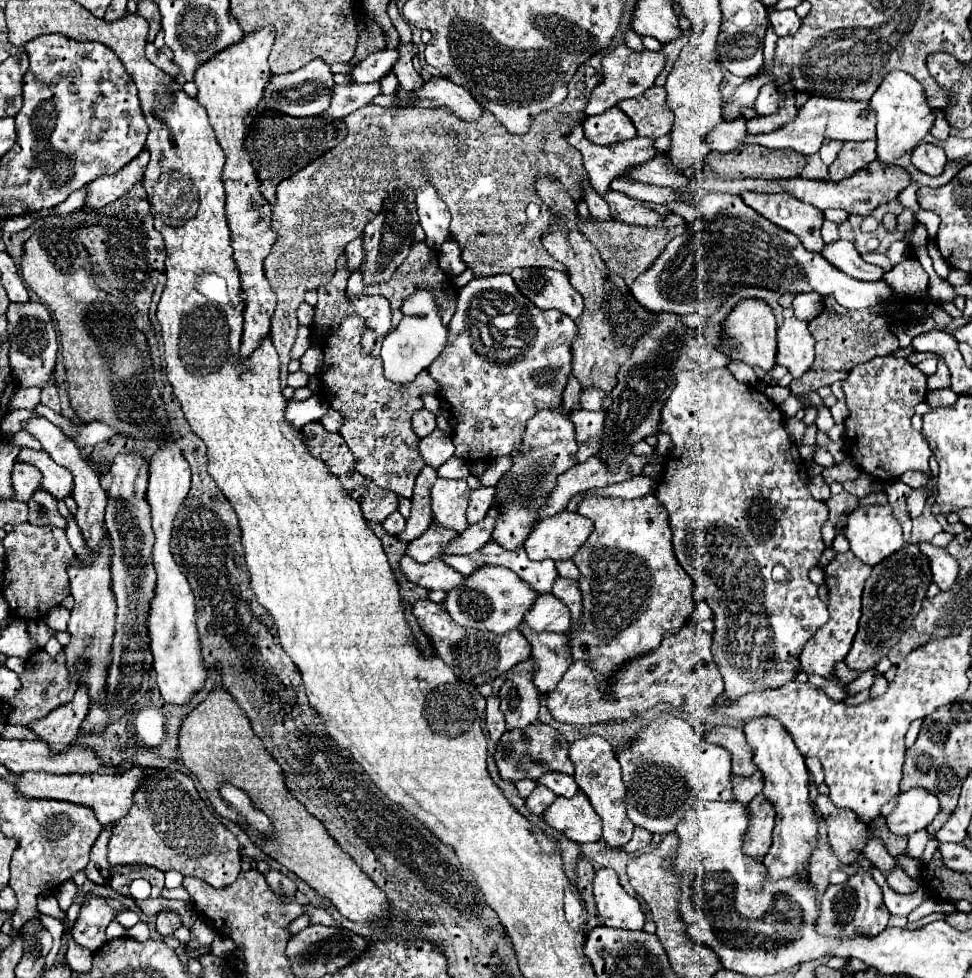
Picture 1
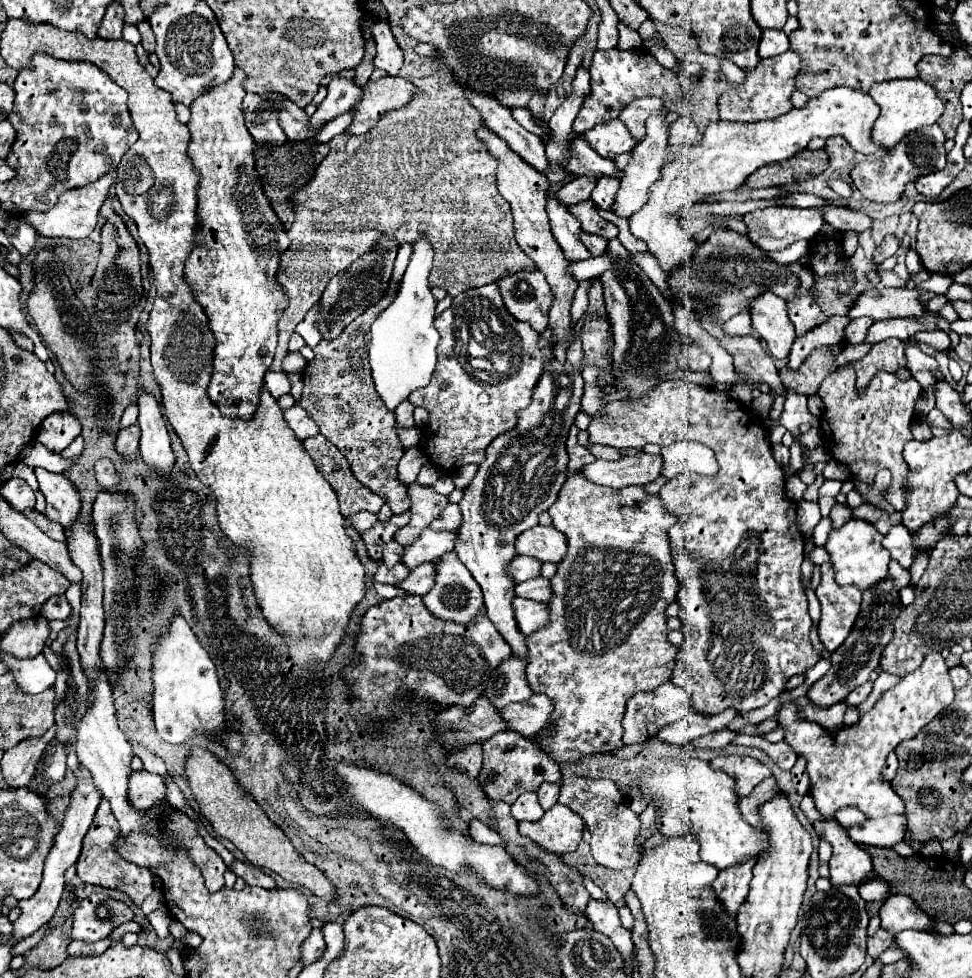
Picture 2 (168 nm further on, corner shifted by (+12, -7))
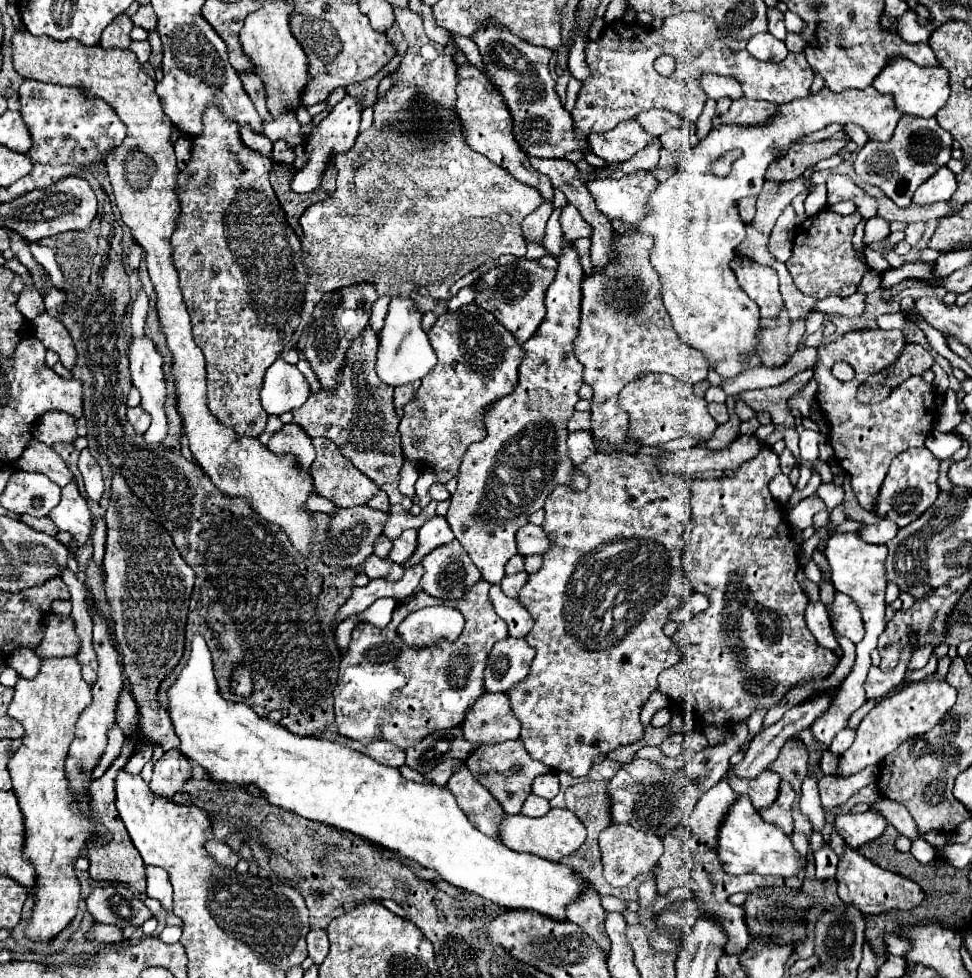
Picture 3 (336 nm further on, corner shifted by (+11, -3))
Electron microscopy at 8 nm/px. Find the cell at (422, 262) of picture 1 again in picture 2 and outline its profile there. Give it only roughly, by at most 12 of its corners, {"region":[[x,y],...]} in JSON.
{"region":[[388,293],[320,341],[298,405],[354,477],[410,509],[394,417],[372,385]]}

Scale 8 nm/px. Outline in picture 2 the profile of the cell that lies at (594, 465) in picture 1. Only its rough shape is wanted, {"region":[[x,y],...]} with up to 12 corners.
{"region":[[660,455],[596,459],[584,475],[606,487],[646,485],[662,473]]}

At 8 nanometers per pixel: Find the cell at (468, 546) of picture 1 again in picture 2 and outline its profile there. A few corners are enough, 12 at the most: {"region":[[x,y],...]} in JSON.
{"region":[[424,529],[404,547],[402,563],[412,569],[452,551],[456,533]]}

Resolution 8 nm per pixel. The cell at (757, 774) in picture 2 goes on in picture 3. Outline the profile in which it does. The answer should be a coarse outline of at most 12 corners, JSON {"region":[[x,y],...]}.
{"region":[[765,771],[753,779],[729,773],[735,793],[749,795],[755,809],[777,799],[779,775]]}

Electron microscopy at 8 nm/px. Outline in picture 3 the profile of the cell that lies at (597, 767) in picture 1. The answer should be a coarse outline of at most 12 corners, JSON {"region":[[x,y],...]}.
{"region":[[627,823],[599,833],[605,879],[623,887],[649,873],[657,835]]}

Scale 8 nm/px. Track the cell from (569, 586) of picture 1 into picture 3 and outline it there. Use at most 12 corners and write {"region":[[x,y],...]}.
{"region":[[527,571],[507,575],[501,581],[505,595],[517,599],[529,579]]}

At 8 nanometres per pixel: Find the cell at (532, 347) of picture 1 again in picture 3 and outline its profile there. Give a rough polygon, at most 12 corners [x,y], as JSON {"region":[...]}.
{"region":[[475,301],[429,331],[405,457],[439,483],[515,389],[523,343]]}

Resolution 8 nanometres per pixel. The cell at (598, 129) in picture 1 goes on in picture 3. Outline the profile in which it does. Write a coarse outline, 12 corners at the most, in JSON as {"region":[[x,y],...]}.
{"region":[[633,119],[591,133],[591,151],[625,163],[653,137]]}

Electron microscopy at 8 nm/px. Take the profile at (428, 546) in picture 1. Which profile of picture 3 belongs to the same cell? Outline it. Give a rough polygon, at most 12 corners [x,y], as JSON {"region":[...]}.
{"region":[[381,535],[373,543],[375,555],[387,559],[393,549],[393,541]]}

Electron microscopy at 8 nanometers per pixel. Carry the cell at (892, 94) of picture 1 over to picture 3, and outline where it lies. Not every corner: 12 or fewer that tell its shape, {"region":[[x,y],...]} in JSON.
{"region":[[897,57],[873,87],[901,115],[935,117],[949,73]]}

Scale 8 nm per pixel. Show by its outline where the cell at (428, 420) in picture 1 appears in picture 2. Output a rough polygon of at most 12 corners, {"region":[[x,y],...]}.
{"region":[[402,401],[396,419],[404,427],[414,427],[414,405]]}

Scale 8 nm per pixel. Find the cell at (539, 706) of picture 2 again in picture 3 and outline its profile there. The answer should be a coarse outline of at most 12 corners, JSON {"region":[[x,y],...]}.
{"region":[[485,693],[463,721],[475,745],[519,739],[505,693]]}

